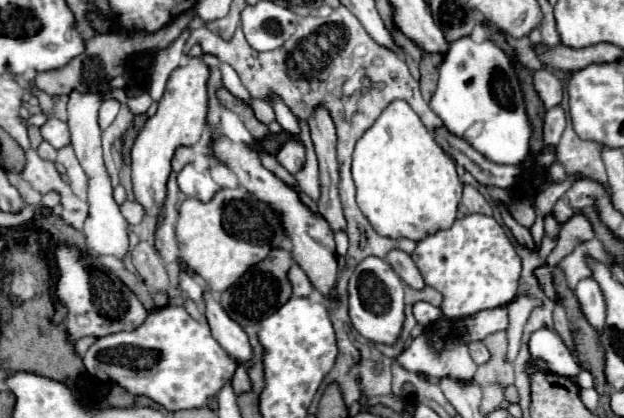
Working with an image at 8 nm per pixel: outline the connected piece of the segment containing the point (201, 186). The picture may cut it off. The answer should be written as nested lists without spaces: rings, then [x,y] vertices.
[[[187,164],[177,174],[177,186],[183,194],[207,202],[221,186],[211,178],[209,170],[197,170],[195,164]]]

